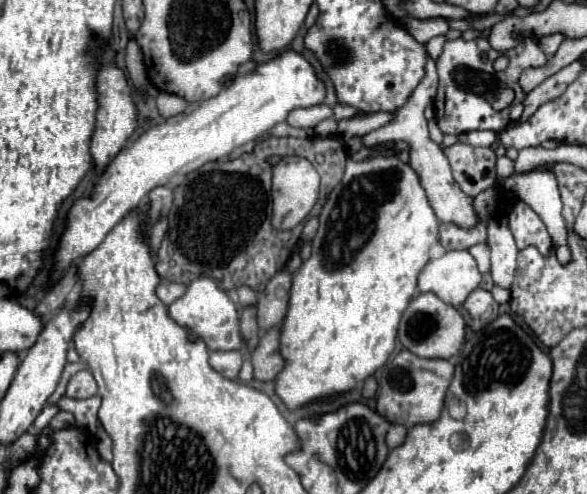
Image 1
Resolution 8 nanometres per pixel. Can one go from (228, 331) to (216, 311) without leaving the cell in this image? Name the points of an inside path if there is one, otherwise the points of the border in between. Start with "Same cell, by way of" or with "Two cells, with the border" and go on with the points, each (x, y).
Same cell, by way of (212, 328)

